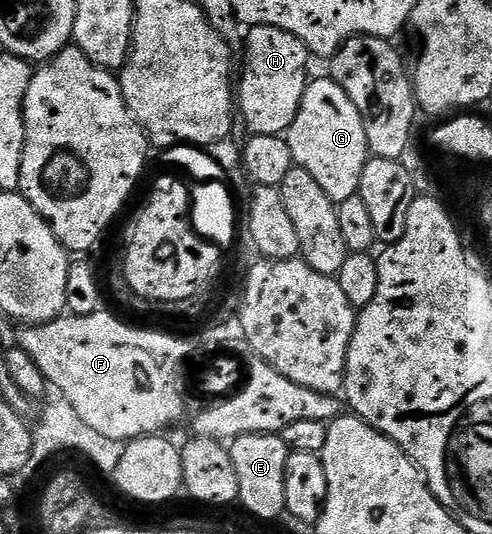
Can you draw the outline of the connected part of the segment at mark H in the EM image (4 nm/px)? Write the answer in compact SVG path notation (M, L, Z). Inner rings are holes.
M252 26L248 29L247 55L237 78L237 114L243 117L248 135L286 135L305 96L309 81L307 58L307 45L281 28Z

